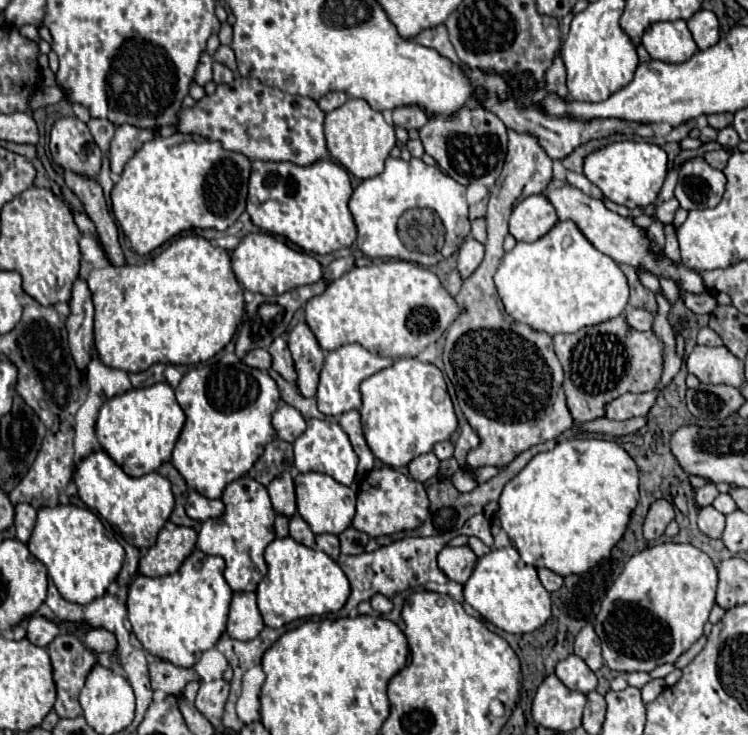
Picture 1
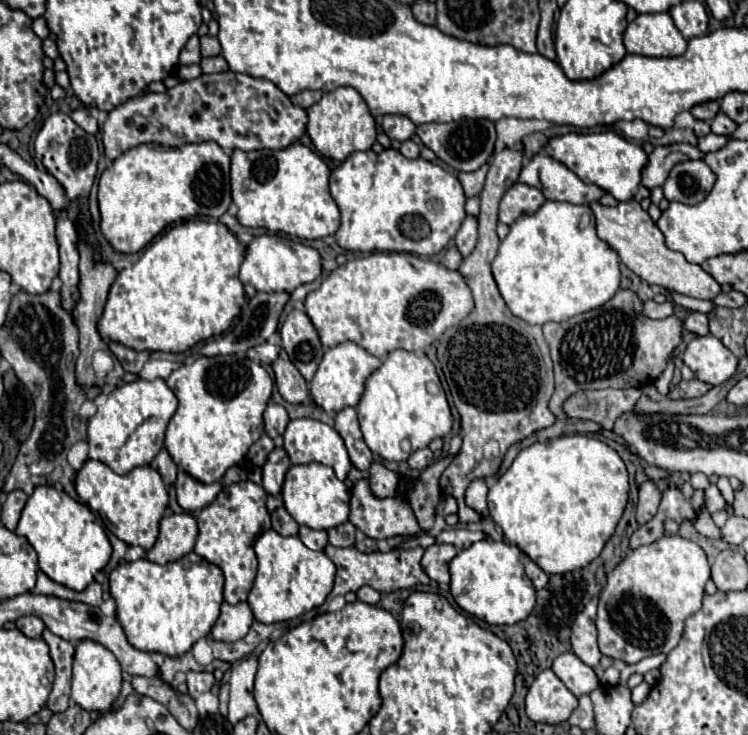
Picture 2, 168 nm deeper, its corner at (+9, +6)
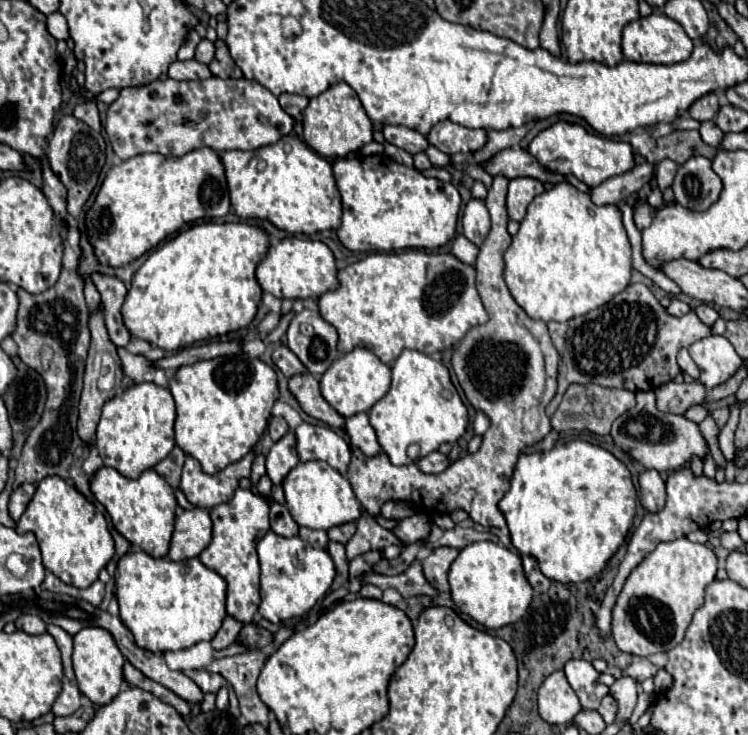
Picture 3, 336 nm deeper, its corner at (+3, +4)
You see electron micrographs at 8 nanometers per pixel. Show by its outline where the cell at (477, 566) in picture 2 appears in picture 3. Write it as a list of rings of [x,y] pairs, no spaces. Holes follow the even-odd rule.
[[[473,542],[463,550],[459,550],[459,556],[449,568],[449,584],[451,584],[451,598],[457,604],[457,608],[463,614],[469,614],[481,626],[493,628],[493,630],[517,622],[527,612],[527,606],[531,604],[531,598],[533,598],[531,586],[527,586],[527,580],[523,578],[521,558],[515,552],[495,542]]]

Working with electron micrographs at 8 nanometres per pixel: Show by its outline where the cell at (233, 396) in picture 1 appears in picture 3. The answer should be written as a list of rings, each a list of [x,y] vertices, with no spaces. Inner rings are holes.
[[[237,352],[181,366],[171,378],[171,394],[177,404],[177,446],[197,458],[203,472],[215,474],[243,458],[261,438],[277,400],[277,376],[263,360]]]

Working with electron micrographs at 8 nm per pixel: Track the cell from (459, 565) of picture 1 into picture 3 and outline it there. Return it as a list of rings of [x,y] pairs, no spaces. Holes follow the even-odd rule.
[[[435,548],[425,560],[423,560],[423,574],[427,582],[437,588],[439,592],[449,592],[447,572],[451,562],[457,558],[457,548]]]

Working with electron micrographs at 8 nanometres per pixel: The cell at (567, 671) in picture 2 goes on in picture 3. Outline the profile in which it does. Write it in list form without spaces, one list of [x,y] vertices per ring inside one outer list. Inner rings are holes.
[[[569,660],[565,674],[585,710],[597,710],[603,696],[609,694],[609,688],[599,682],[599,672],[587,660]]]

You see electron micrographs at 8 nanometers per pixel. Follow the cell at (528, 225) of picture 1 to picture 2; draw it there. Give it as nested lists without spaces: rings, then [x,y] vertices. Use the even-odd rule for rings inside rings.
[[[517,182],[505,192],[499,204],[499,222],[511,226],[519,216],[535,214],[543,202],[545,202],[545,196],[541,190]]]

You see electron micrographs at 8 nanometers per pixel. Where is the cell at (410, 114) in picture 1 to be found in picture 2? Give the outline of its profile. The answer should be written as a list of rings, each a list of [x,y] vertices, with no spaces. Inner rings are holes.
[[[387,114],[387,116],[383,116],[381,126],[383,126],[383,132],[391,140],[399,140],[399,142],[411,138],[413,132],[415,132],[415,124],[407,116],[399,116],[399,114]]]

